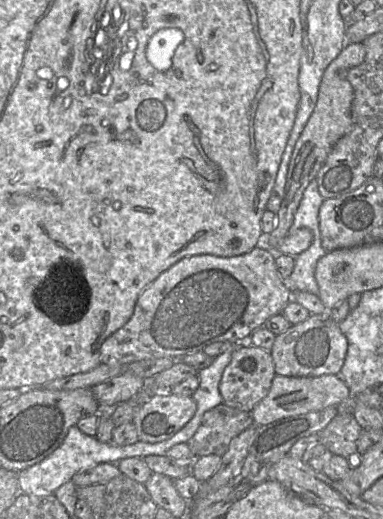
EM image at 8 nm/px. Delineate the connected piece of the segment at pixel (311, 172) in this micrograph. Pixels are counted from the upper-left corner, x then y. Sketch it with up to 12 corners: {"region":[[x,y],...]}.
{"region":[[346,43],[326,68],[288,166],[274,251],[289,235],[304,191],[352,126],[348,71],[366,56]]}

